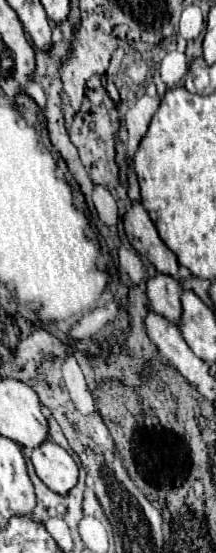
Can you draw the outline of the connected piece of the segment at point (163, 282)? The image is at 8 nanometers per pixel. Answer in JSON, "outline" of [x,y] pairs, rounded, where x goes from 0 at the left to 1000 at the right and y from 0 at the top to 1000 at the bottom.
{"outline":[[[727,495],[718,503],[690,503],[681,535],[699,542],[699,557],[736,571],[773,575],[792,586],[810,586],[810,579],[829,579],[829,564],[847,564],[847,557],[829,550],[838,514],[819,506],[801,506],[792,499],[764,499],[764,495]]]}

